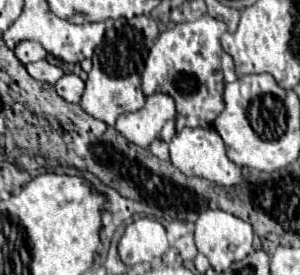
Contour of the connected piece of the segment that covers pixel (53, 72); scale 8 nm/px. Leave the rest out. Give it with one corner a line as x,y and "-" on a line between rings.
46,59
36,61
36,63
28,63
28,65
26,65
26,71
28,71
34,79
44,81
44,83
52,83
52,85
64,75
64,71
62,71
60,67
48,63

